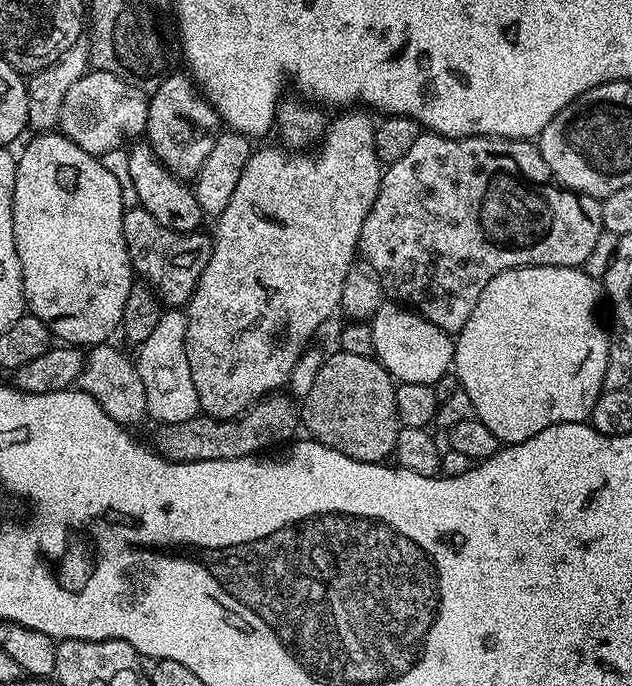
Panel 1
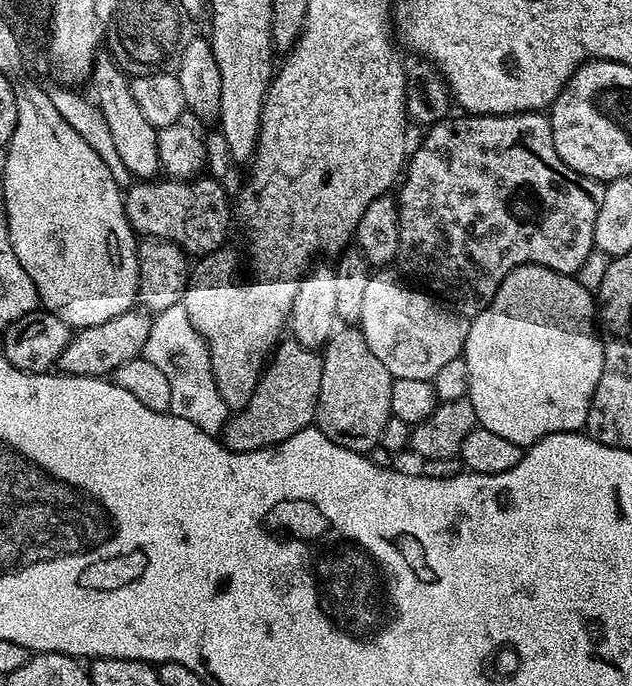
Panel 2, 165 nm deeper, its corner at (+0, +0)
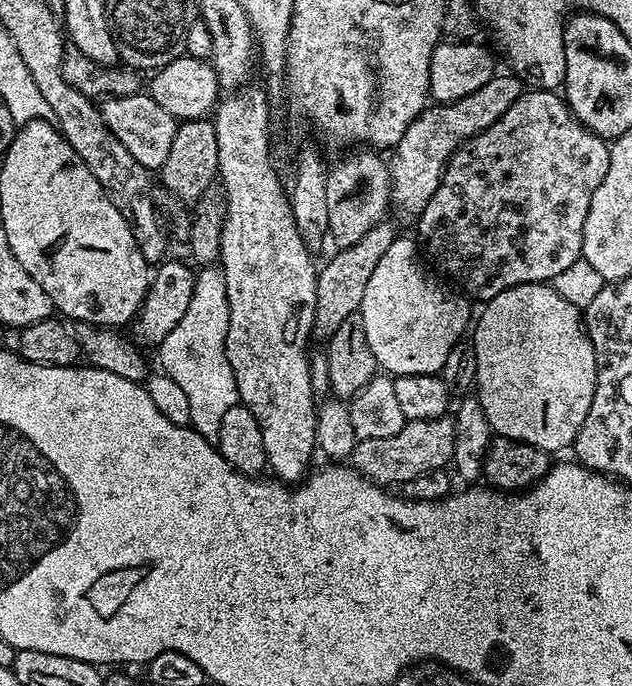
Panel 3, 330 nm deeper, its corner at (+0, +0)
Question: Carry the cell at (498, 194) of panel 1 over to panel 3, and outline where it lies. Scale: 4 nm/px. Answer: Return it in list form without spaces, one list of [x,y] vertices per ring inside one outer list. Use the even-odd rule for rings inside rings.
[[[552,90],[521,91],[518,102],[514,102],[514,106],[510,106],[510,110],[506,110],[506,114],[502,114],[502,118],[498,118],[498,122],[494,122],[489,128],[482,130],[476,136],[471,136],[466,143],[461,144],[450,158],[448,165],[444,167],[442,182],[438,186],[438,190],[434,190],[430,202],[426,202],[426,210],[422,210],[418,221],[418,227],[420,227],[418,240],[427,259],[429,261],[432,259],[450,279],[457,280],[465,288],[463,291],[473,301],[493,300],[498,294],[502,294],[519,284],[551,282],[558,274],[562,274],[562,270],[574,266],[574,262],[581,259],[582,230],[586,226],[590,198],[594,198],[594,190],[598,190],[598,186],[602,186],[602,178],[606,178],[606,170],[610,170],[609,147],[609,141],[594,134],[581,120],[577,120],[573,116],[563,95]]]

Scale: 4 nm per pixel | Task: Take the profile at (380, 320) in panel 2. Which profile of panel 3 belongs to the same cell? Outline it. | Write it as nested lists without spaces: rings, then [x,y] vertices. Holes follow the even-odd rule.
[[[398,238],[390,246],[390,250],[382,254],[378,267],[374,269],[374,274],[370,274],[370,283],[366,285],[366,295],[362,297],[362,306],[359,310],[362,326],[366,330],[366,342],[370,342],[370,350],[374,354],[377,365],[393,377],[410,374],[430,376],[439,373],[451,348],[461,343],[463,336],[460,335],[464,331],[465,333],[469,331],[470,321],[473,319],[471,308],[473,305],[463,295],[460,297],[447,292],[424,269],[425,261],[422,259],[421,249],[417,241],[412,240]]]

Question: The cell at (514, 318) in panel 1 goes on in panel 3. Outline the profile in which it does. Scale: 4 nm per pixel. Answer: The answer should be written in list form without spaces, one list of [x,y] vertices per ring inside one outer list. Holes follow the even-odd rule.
[[[548,282],[519,284],[487,301],[483,308],[480,321],[479,316],[475,321],[470,345],[477,356],[474,396],[485,412],[491,431],[497,436],[538,446],[549,454],[555,454],[559,448],[571,449],[578,430],[582,430],[582,422],[586,422],[586,414],[590,414],[596,385],[596,355],[581,309],[566,302]]]

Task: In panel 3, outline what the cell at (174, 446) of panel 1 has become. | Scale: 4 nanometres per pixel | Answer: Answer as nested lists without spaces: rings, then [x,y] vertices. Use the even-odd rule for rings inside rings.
[[[381,222],[375,224],[366,235],[354,246],[348,246],[333,251],[333,256],[316,273],[316,305],[314,306],[314,320],[312,331],[320,342],[326,342],[342,326],[350,314],[359,312],[362,306],[362,297],[366,295],[366,285],[370,283],[370,274],[378,267],[378,262],[386,250],[398,239],[395,223]]]

